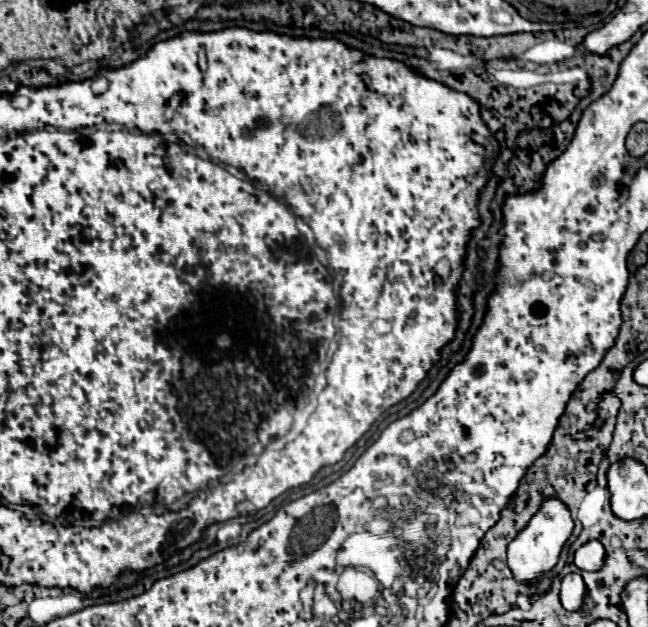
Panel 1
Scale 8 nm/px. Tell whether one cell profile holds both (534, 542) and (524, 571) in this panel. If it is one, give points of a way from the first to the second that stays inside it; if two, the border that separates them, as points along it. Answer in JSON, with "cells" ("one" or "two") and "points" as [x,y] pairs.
{"cells":"one","points":[[530,556]]}

